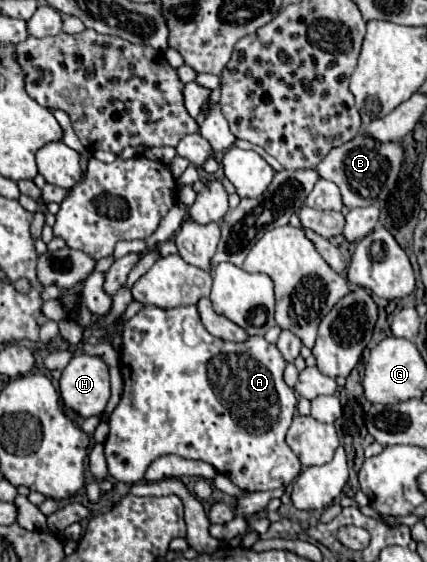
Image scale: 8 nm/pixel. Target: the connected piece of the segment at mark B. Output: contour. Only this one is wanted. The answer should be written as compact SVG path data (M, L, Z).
M365 134L355 136L351 142L333 148L327 158L317 166L317 172L321 178L331 180L339 186L343 204L347 208L361 208L361 206L373 206L383 202L389 192L393 190L403 160L403 146L397 142L381 144Z

